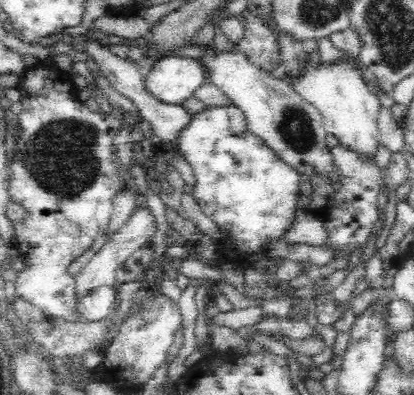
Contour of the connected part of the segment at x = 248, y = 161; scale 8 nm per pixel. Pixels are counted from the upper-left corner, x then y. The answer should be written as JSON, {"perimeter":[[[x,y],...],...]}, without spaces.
{"perimeter":[[[222,106],[222,108],[204,108],[202,112],[191,115],[191,119],[186,123],[185,127],[179,130],[178,136],[175,138],[175,144],[177,145],[177,150],[180,155],[186,159],[186,162],[190,164],[192,170],[194,171],[194,176],[196,178],[196,186],[193,190],[193,195],[198,205],[202,207],[204,215],[209,217],[213,224],[218,226],[218,229],[226,235],[228,238],[228,244],[216,244],[216,252],[219,254],[223,261],[228,264],[233,264],[236,260],[240,258],[246,258],[250,254],[254,255],[265,255],[264,244],[274,244],[278,240],[282,240],[286,237],[286,234],[293,228],[296,219],[296,212],[299,209],[296,204],[298,204],[298,196],[300,196],[299,178],[300,173],[294,170],[289,164],[286,164],[266,143],[263,142],[259,136],[256,136],[253,132],[247,129],[247,124],[244,118],[244,113],[236,106]]]}

